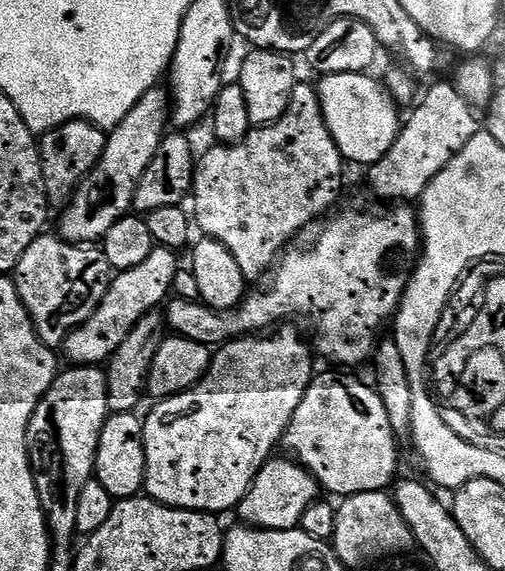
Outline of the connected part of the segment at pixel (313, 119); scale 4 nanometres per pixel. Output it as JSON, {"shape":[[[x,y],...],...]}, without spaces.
{"shape":[[[304,80],[297,81],[294,92],[292,93],[292,102],[288,106],[288,111],[285,112],[280,119],[276,122],[272,122],[269,126],[258,126],[249,130],[248,135],[246,135],[242,141],[236,142],[233,146],[212,144],[212,147],[210,147],[205,154],[201,153],[199,155],[196,163],[196,179],[192,182],[191,193],[191,197],[193,199],[196,198],[196,214],[194,210],[195,225],[198,227],[201,235],[213,238],[215,242],[220,242],[226,247],[230,254],[234,256],[234,260],[238,260],[238,268],[242,268],[242,276],[249,283],[256,281],[256,283],[259,283],[261,279],[277,265],[278,256],[283,255],[285,251],[289,249],[290,243],[288,243],[288,241],[290,241],[299,230],[306,229],[315,218],[321,217],[320,219],[323,219],[325,215],[337,205],[335,202],[339,200],[340,189],[344,186],[344,169],[346,169],[345,160],[343,156],[340,155],[340,150],[334,144],[334,140],[330,136],[328,125],[324,119],[324,113],[320,107],[319,89],[317,89],[313,83],[311,86],[310,83],[304,82]]]}

